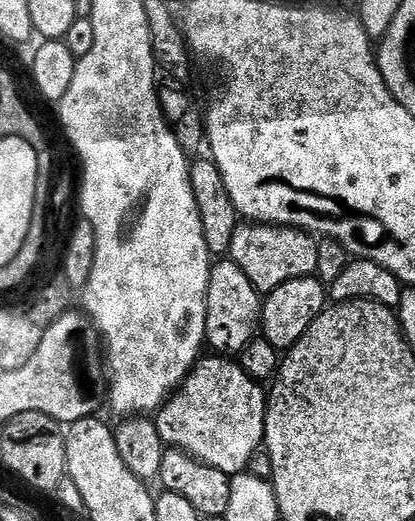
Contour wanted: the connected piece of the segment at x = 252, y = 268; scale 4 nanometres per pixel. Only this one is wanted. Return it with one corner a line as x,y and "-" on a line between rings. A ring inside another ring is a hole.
242,222
235,228
228,256
250,278
251,284
260,294
265,296
283,282
315,275
318,264
317,246
317,239
299,228

